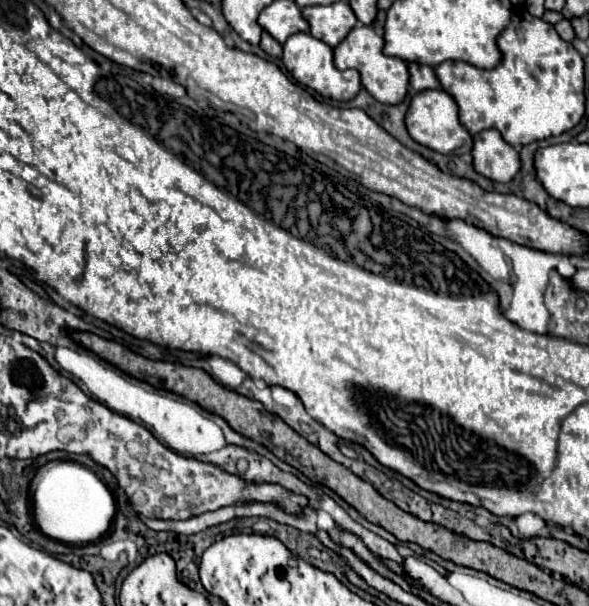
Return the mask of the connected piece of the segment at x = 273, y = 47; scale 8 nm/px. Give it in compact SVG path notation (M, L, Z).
M264 31L262 33L262 41L260 41L260 47L268 53L268 55L272 55L272 57L282 57L282 45L268 33L268 31Z

